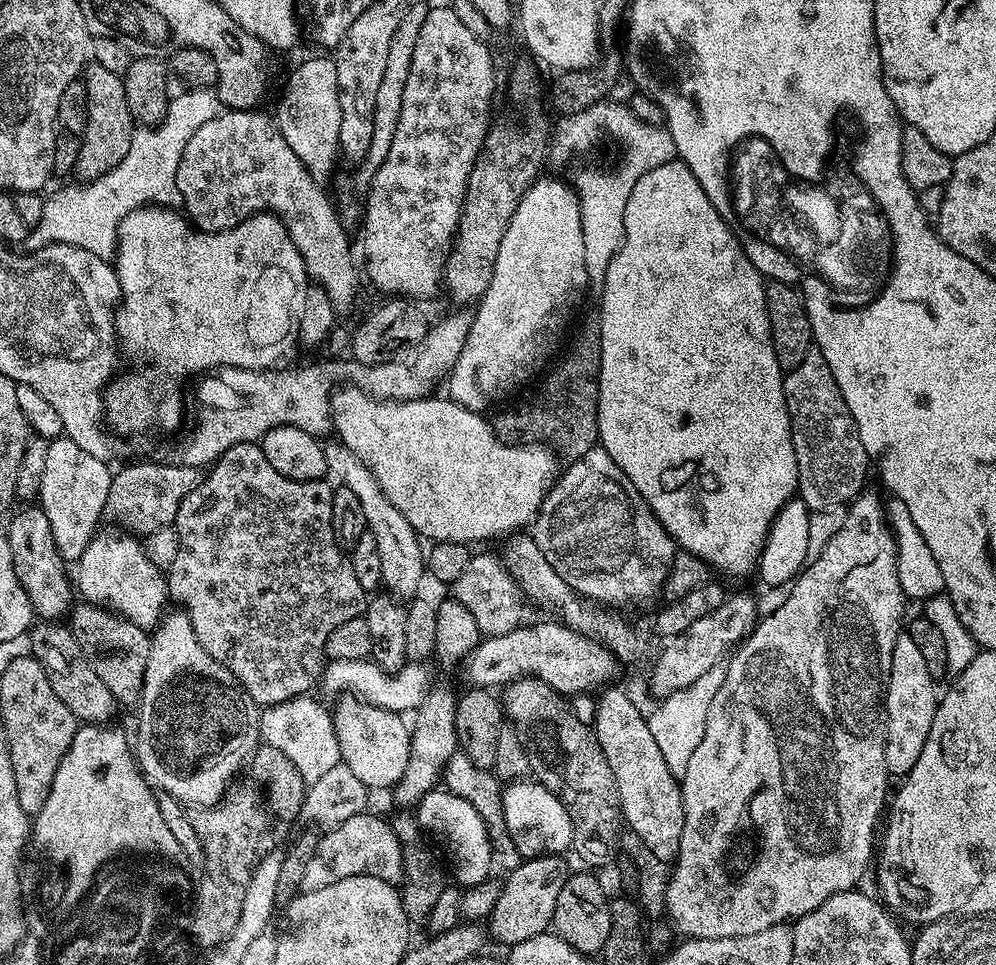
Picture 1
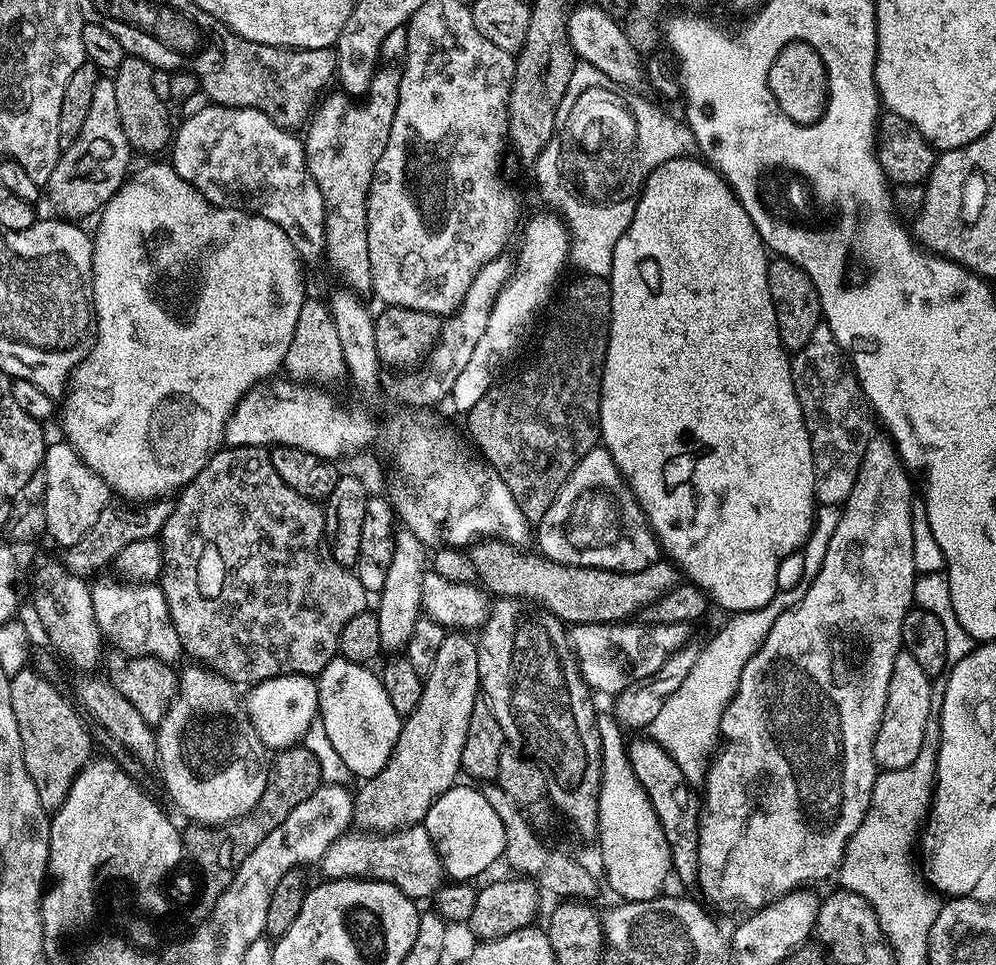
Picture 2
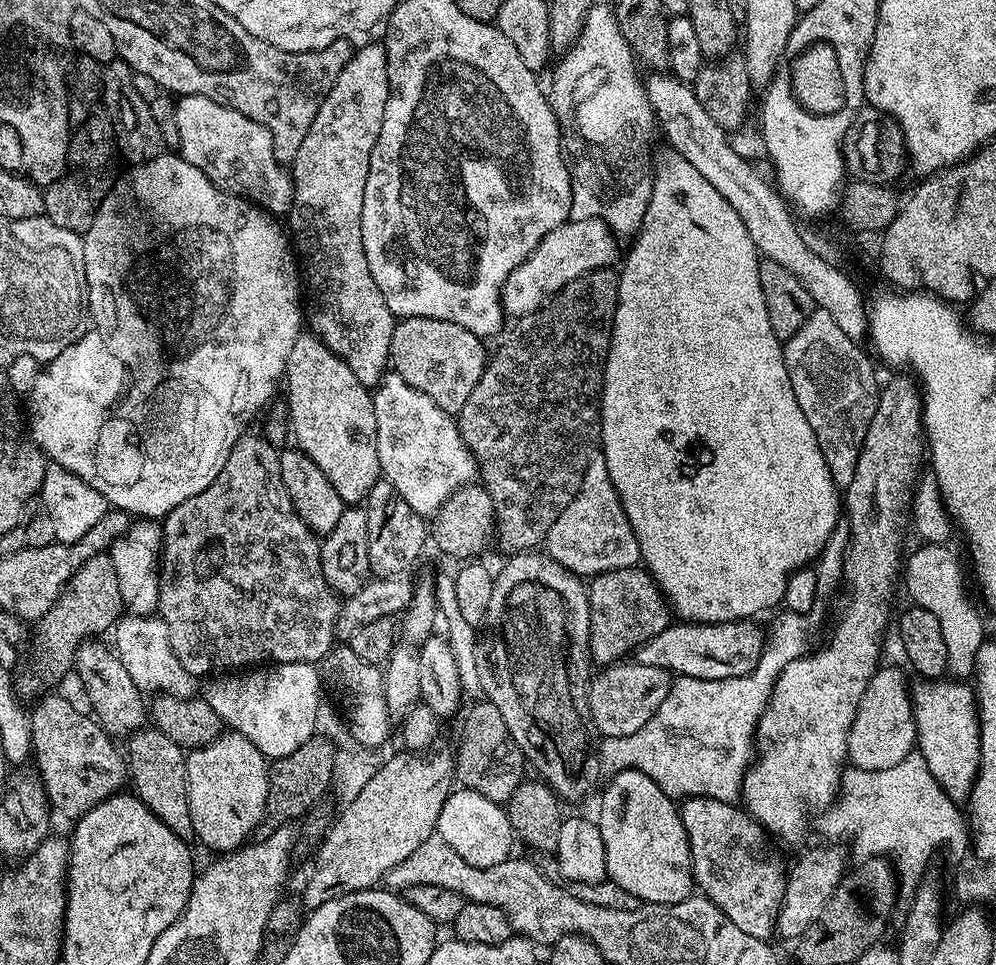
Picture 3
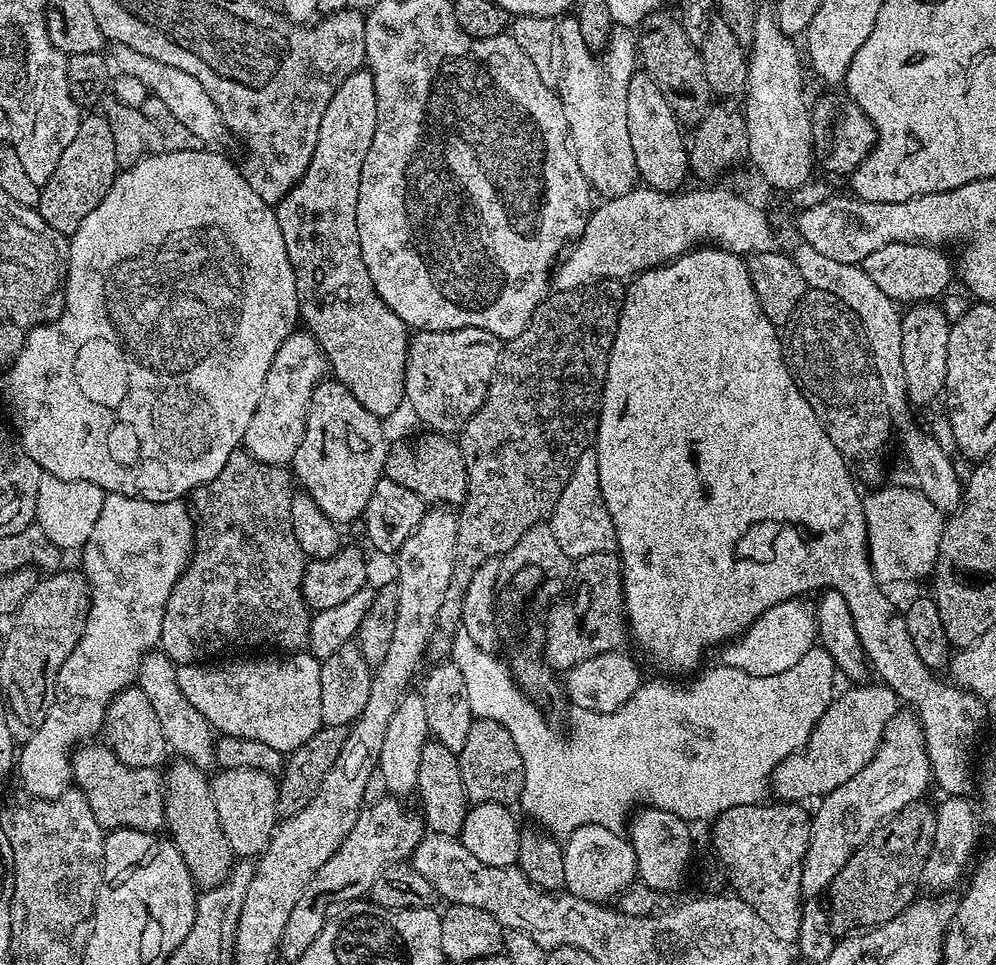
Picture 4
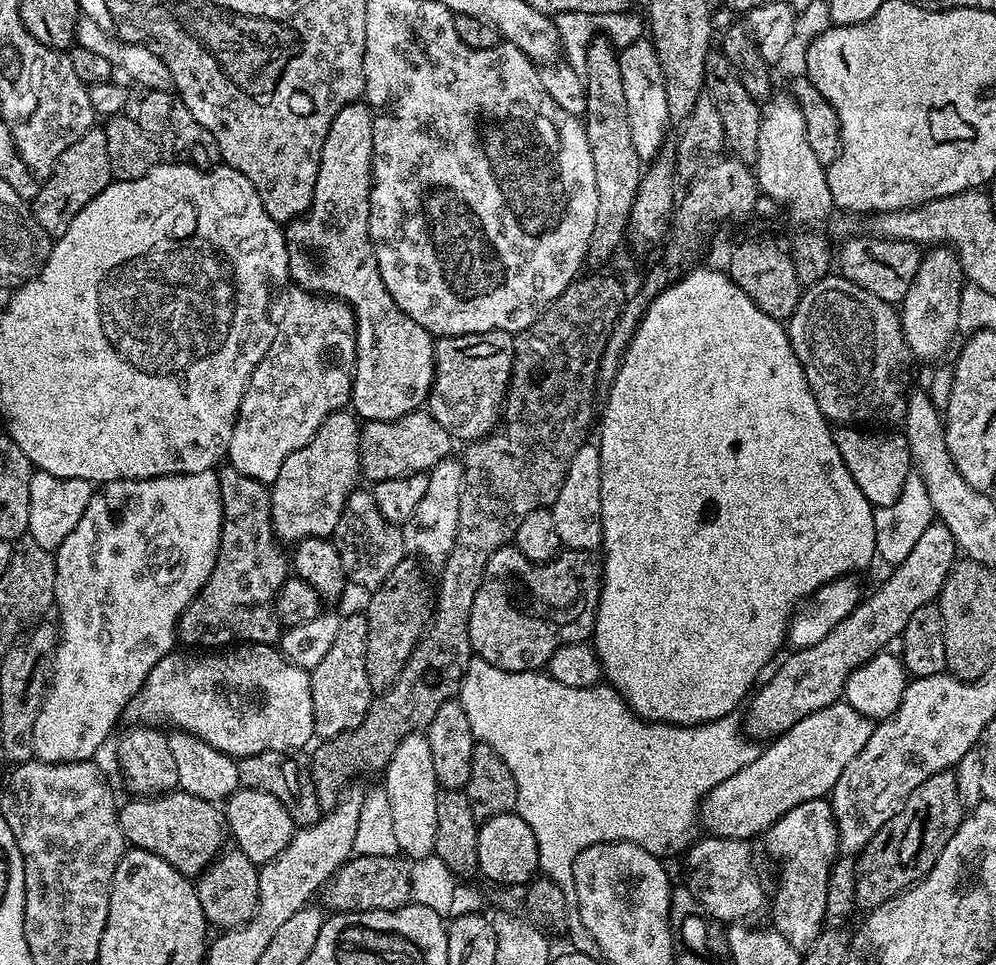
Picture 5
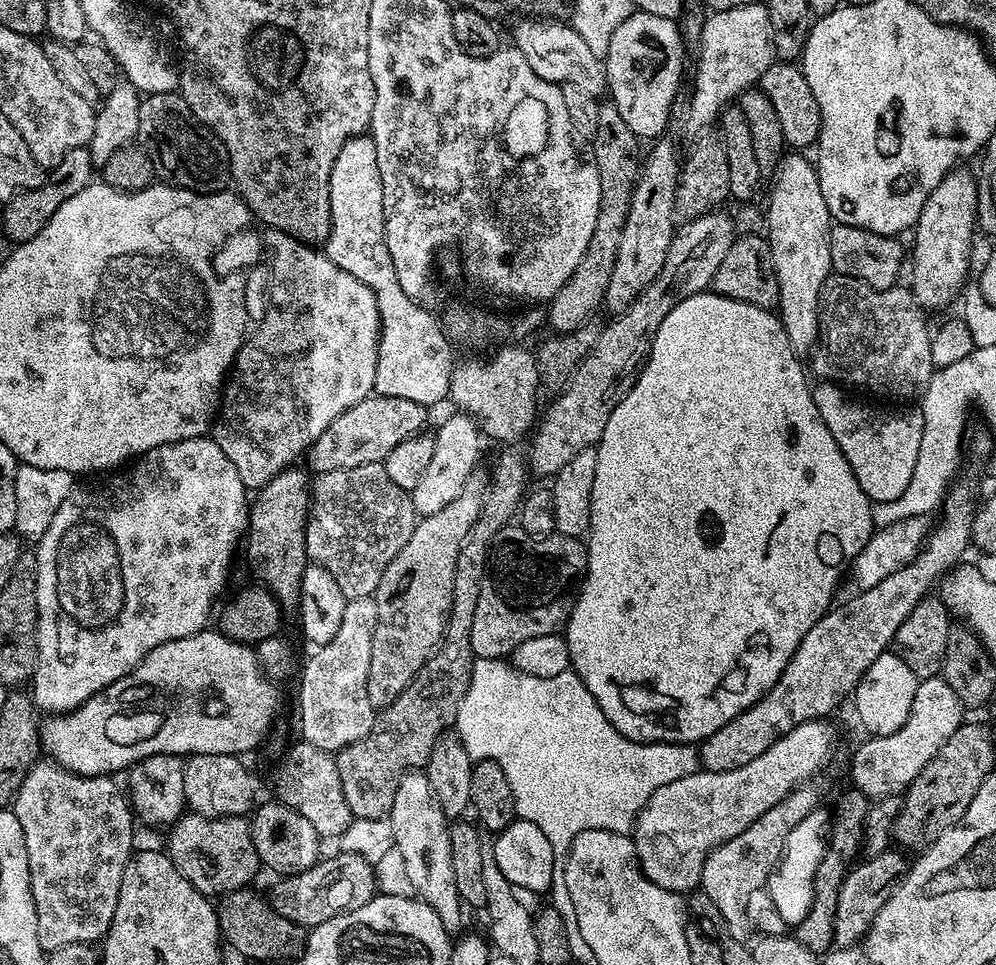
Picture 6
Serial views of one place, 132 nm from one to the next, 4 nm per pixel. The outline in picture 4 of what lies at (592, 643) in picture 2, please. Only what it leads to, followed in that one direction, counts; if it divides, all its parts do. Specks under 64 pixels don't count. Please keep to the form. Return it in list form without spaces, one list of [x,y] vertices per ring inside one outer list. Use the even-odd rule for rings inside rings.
[[[797,598],[770,606],[770,610],[763,612],[742,635],[719,649],[719,663],[725,668],[733,668],[751,676],[769,676],[790,670],[790,666],[794,666],[794,662],[809,652],[818,640],[816,606],[806,601]]]

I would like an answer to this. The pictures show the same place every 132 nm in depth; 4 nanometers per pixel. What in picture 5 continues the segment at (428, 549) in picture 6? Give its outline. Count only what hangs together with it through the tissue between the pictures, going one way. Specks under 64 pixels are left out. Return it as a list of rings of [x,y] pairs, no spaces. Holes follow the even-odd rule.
[[[406,558],[398,562],[398,566],[390,570],[386,582],[379,584],[369,595],[372,597],[369,598],[366,609],[366,674],[370,678],[373,693],[386,691],[396,681],[398,674],[402,674],[410,654],[416,649],[417,642],[424,635],[424,629],[428,627],[434,592],[430,584],[428,588],[428,580],[424,577],[423,570],[425,571],[415,559]]]

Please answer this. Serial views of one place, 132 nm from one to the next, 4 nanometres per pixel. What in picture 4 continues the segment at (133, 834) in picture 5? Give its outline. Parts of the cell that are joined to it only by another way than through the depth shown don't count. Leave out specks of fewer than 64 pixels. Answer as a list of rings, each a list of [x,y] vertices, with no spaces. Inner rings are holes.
[[[88,742],[75,753],[72,761],[72,778],[75,787],[89,803],[94,818],[104,830],[129,828],[139,832],[159,833],[164,828],[164,785],[161,773],[157,769],[128,768],[103,743]]]

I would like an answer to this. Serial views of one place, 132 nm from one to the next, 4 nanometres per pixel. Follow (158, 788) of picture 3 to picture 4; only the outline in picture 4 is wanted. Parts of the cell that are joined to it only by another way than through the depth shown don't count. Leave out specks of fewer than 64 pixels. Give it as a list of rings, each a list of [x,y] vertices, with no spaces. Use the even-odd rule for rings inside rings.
[[[179,758],[173,759],[167,768],[168,773],[165,771],[162,776],[164,828],[167,835],[178,850],[178,854],[182,854],[186,870],[190,870],[190,878],[197,889],[218,886],[232,873],[234,853],[222,834],[218,812],[214,810],[209,777],[188,760]]]

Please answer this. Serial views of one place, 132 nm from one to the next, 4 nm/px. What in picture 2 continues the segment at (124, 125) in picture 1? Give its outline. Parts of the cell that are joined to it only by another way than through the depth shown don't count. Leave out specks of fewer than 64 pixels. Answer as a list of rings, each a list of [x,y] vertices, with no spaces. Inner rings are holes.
[[[102,78],[94,86],[94,99],[86,114],[86,123],[78,138],[63,149],[46,185],[46,200],[56,207],[55,215],[69,222],[83,221],[83,216],[95,217],[108,199],[126,183],[130,175],[128,163],[134,159],[132,148],[122,131],[122,118],[118,118],[118,101],[114,99],[114,82]]]

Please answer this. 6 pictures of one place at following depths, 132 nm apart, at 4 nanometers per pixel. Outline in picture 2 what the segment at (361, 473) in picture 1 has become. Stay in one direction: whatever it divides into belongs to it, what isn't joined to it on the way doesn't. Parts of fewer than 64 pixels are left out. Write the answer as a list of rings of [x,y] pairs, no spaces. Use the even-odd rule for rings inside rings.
[[[399,531],[394,546],[394,558],[390,558],[390,570],[386,570],[384,588],[378,593],[380,608],[375,609],[378,630],[382,637],[382,649],[385,653],[400,654],[407,649],[410,634],[414,634],[414,626],[422,618],[420,587],[425,571],[426,546],[422,542],[418,542],[418,538],[414,538],[412,532]]]

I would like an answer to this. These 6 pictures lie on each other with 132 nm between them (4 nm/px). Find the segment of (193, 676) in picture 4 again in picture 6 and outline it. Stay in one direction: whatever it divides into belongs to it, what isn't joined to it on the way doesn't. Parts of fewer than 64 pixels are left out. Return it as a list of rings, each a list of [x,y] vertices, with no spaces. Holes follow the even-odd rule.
[[[219,630],[196,632],[150,650],[130,674],[94,694],[73,712],[49,715],[45,719],[48,721],[39,725],[40,742],[55,763],[84,776],[111,777],[159,752],[181,758],[189,754],[240,756],[254,751],[267,738],[280,708],[280,692],[276,688],[279,687],[260,668],[255,647],[239,644]]]

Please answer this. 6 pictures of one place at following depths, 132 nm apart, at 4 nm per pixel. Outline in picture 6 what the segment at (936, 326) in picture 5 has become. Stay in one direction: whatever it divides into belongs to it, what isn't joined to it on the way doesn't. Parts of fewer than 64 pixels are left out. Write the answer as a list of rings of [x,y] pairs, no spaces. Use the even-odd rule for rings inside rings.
[[[957,166],[934,186],[922,214],[914,229],[916,237],[910,244],[910,287],[914,298],[921,308],[944,308],[947,304],[957,303],[958,297],[965,291],[968,280],[968,267],[972,264],[972,235],[978,232],[976,207],[978,206],[977,177],[968,166]]]

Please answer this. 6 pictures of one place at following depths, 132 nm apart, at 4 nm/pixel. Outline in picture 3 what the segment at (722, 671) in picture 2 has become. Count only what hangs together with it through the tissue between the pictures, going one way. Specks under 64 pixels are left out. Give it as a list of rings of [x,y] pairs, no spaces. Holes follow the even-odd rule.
[[[787,610],[781,613],[780,620],[772,624],[772,632],[770,628],[767,633],[764,653],[762,658],[758,658],[758,666],[754,666],[750,674],[721,680],[676,676],[666,698],[662,698],[662,706],[654,710],[654,716],[650,718],[650,722],[646,722],[646,726],[642,726],[642,730],[634,730],[634,734],[626,734],[626,738],[601,739],[598,744],[598,756],[600,752],[600,760],[609,768],[608,772],[613,774],[625,768],[635,768],[652,778],[665,794],[673,798],[705,796],[729,802],[735,801],[740,796],[744,774],[748,770],[750,757],[754,752],[750,734],[755,733],[762,714],[768,708],[768,700],[772,696],[772,687],[776,684],[776,678],[788,665],[789,660],[796,660],[806,652],[805,617],[801,613]]]

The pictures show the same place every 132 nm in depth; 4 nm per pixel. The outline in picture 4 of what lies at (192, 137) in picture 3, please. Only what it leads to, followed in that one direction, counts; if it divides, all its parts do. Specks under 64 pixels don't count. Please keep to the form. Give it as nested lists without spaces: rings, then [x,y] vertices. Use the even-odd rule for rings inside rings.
[[[116,44],[114,50],[117,69],[120,72],[134,74],[134,78],[141,79],[149,93],[162,98],[162,102],[166,102],[167,108],[170,109],[170,114],[174,114],[174,118],[178,118],[178,122],[182,122],[200,140],[201,145],[220,146],[224,136],[229,135],[229,130],[218,106],[214,106],[214,98],[206,94],[206,89],[203,88],[202,82],[198,82],[198,78],[186,74],[186,70],[178,70],[178,66],[166,66],[166,62],[146,58],[146,54],[138,54],[138,50],[128,48],[124,44]]]

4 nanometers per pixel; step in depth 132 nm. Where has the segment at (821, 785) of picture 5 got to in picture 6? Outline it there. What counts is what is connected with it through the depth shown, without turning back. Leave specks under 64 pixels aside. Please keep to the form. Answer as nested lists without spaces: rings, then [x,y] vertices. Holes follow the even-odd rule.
[[[827,719],[811,720],[802,726],[794,726],[790,734],[786,734],[766,754],[754,758],[747,766],[738,766],[738,770],[725,772],[705,772],[698,770],[686,778],[678,778],[678,782],[670,782],[656,790],[650,802],[640,812],[634,829],[636,853],[641,870],[654,882],[654,886],[662,886],[662,890],[670,890],[681,894],[691,894],[700,888],[702,870],[706,866],[706,858],[718,846],[730,842],[730,838],[738,838],[746,826],[758,822],[766,810],[778,806],[782,798],[786,798],[801,786],[807,785],[811,776],[816,776],[824,768],[824,763],[832,756],[832,747],[836,744],[836,732],[828,725]]]

